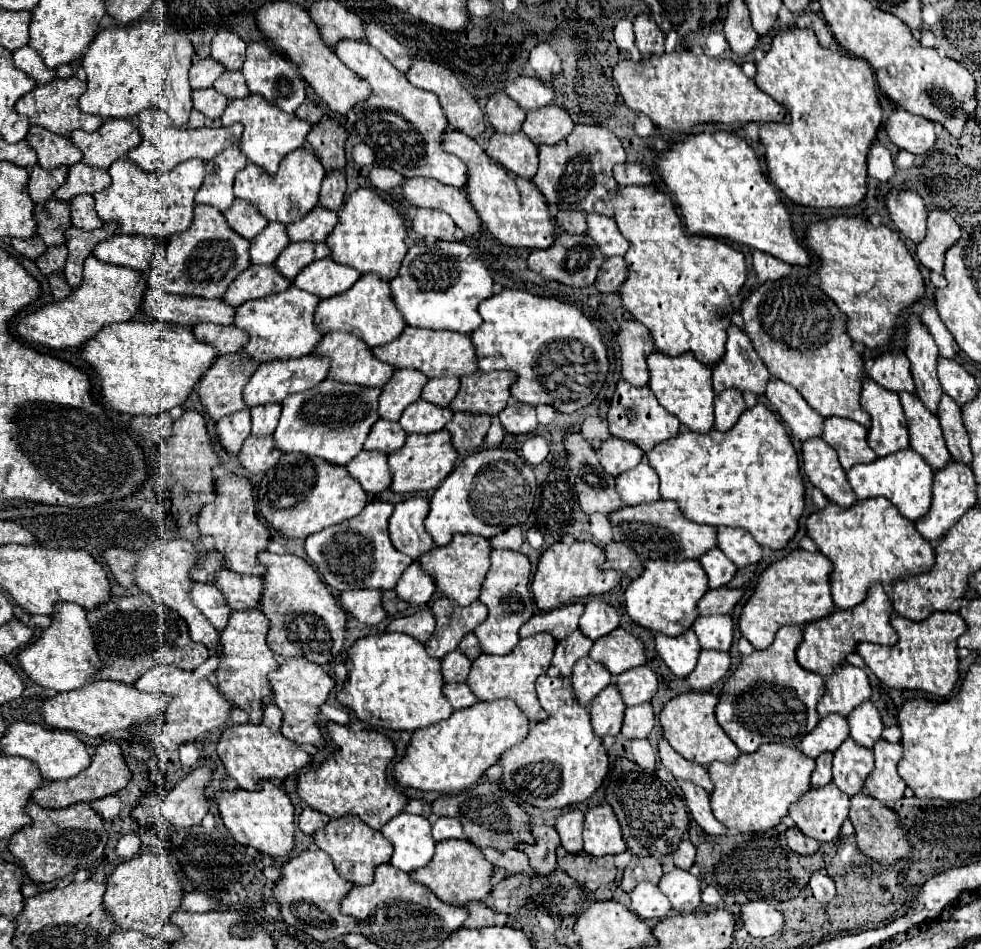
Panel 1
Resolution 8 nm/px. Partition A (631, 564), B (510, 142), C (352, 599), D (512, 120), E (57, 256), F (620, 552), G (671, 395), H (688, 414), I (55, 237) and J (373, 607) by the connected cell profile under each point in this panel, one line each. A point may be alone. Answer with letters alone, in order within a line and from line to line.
A F
B
C J
D
E
G H
I

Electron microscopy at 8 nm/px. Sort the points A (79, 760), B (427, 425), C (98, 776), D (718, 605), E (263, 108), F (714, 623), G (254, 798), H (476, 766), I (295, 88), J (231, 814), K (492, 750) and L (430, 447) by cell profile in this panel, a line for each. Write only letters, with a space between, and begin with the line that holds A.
A
B
C
D
E
F
G J
H K
I
L

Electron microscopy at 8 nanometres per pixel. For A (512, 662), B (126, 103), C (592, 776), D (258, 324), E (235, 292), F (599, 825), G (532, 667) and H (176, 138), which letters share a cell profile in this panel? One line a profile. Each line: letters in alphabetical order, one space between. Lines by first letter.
A G
B
C
D
E
F
H

